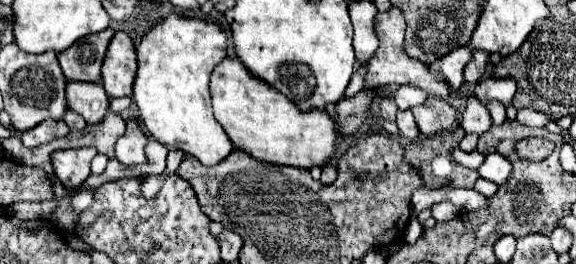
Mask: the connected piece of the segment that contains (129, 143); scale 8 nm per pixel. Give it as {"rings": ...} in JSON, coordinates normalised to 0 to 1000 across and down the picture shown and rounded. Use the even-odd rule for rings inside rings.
{"rings":[[[231,455],[231,470],[220,470],[220,500],[203,530],[203,553],[200,553],[203,606],[220,629],[252,621],[255,614],[252,553],[255,553],[255,508],[248,500],[245,470]]]}

